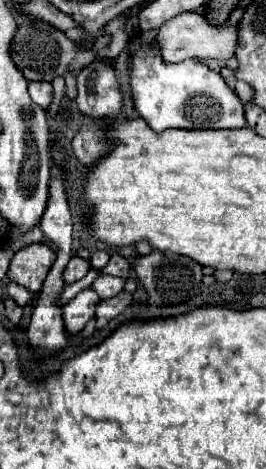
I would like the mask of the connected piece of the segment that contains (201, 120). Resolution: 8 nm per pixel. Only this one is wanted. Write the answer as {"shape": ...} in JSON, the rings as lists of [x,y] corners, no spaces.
{"shape":[[[138,38],[132,42],[132,96],[138,114],[150,124],[152,130],[164,132],[166,128],[244,128],[244,106],[240,98],[230,90],[218,72],[212,72],[204,62],[184,60],[178,64],[168,64],[160,58],[154,44],[140,46]]]}

